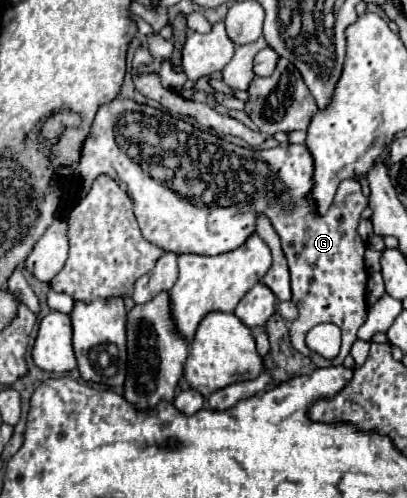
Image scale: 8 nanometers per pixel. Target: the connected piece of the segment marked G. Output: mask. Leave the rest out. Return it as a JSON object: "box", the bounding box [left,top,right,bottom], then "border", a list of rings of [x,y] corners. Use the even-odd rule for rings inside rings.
{"box":[75,98,369,368],"border":[[[115,98],[113,102],[99,108],[89,138],[83,144],[81,160],[75,170],[75,180],[81,184],[81,196],[89,190],[91,182],[101,174],[109,174],[129,192],[135,216],[143,236],[175,254],[223,254],[231,252],[255,232],[257,216],[267,216],[273,224],[275,232],[281,238],[283,254],[289,262],[291,272],[291,292],[293,302],[299,308],[299,318],[289,324],[291,344],[305,356],[313,360],[315,366],[325,368],[333,364],[341,364],[349,354],[351,344],[357,340],[357,330],[367,318],[367,302],[365,302],[365,286],[367,286],[367,270],[365,270],[365,250],[367,242],[357,234],[359,226],[359,210],[363,210],[369,200],[363,194],[363,188],[357,180],[343,180],[337,188],[335,200],[327,214],[319,216],[313,212],[315,202],[311,200],[313,188],[313,160],[311,152],[307,152],[305,144],[285,144],[265,150],[243,148],[231,142],[221,140],[215,134],[203,132],[183,120],[171,118],[167,112],[157,108],[137,104],[133,100]],[[321,322],[333,322],[343,332],[343,344],[337,358],[327,360],[315,352],[311,352],[305,344],[307,332]]]}

